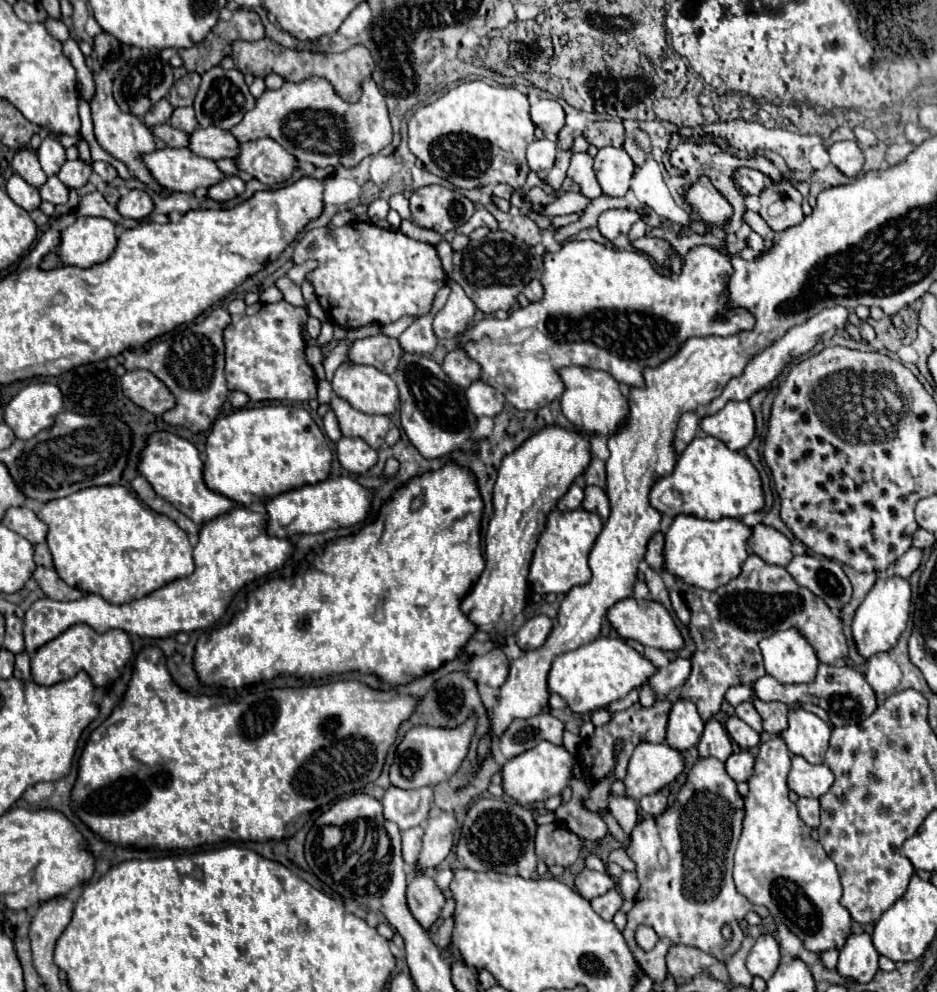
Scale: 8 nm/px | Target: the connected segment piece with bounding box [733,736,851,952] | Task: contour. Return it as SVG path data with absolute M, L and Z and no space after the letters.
M771 738L761 744L757 754L757 764L753 778L749 780L749 794L745 798L745 820L743 834L735 850L733 880L737 890L755 906L763 904L769 908L773 918L779 918L795 932L807 950L825 952L831 948L841 948L847 934L851 934L851 916L845 906L841 906L841 882L835 862L825 854L823 846L811 838L811 828L799 818L795 804L787 798L787 774L791 768L791 752L783 740Z

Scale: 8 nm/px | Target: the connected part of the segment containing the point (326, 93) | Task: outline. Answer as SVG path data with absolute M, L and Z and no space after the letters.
M307 78L299 84L285 82L279 90L265 90L255 108L231 128L231 134L237 142L265 136L273 138L299 162L309 162L317 168L337 166L337 162L353 168L363 158L373 156L391 144L391 122L385 98L371 78L363 80L361 90L361 98L355 104L349 104L341 100L333 86L323 78Z

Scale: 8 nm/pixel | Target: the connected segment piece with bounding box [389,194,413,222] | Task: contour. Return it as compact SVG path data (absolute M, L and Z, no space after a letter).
M395 194L389 199L389 205L391 209L396 210L402 219L411 220L411 212L409 209L409 200L402 194Z

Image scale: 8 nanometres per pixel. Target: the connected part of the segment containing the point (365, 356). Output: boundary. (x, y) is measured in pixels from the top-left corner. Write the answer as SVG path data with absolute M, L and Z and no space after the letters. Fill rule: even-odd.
M385 334L369 336L365 340L357 340L349 350L349 360L355 364L371 364L387 374L393 374L403 350L395 338L389 338ZM391 346L393 356L383 356L383 348Z

